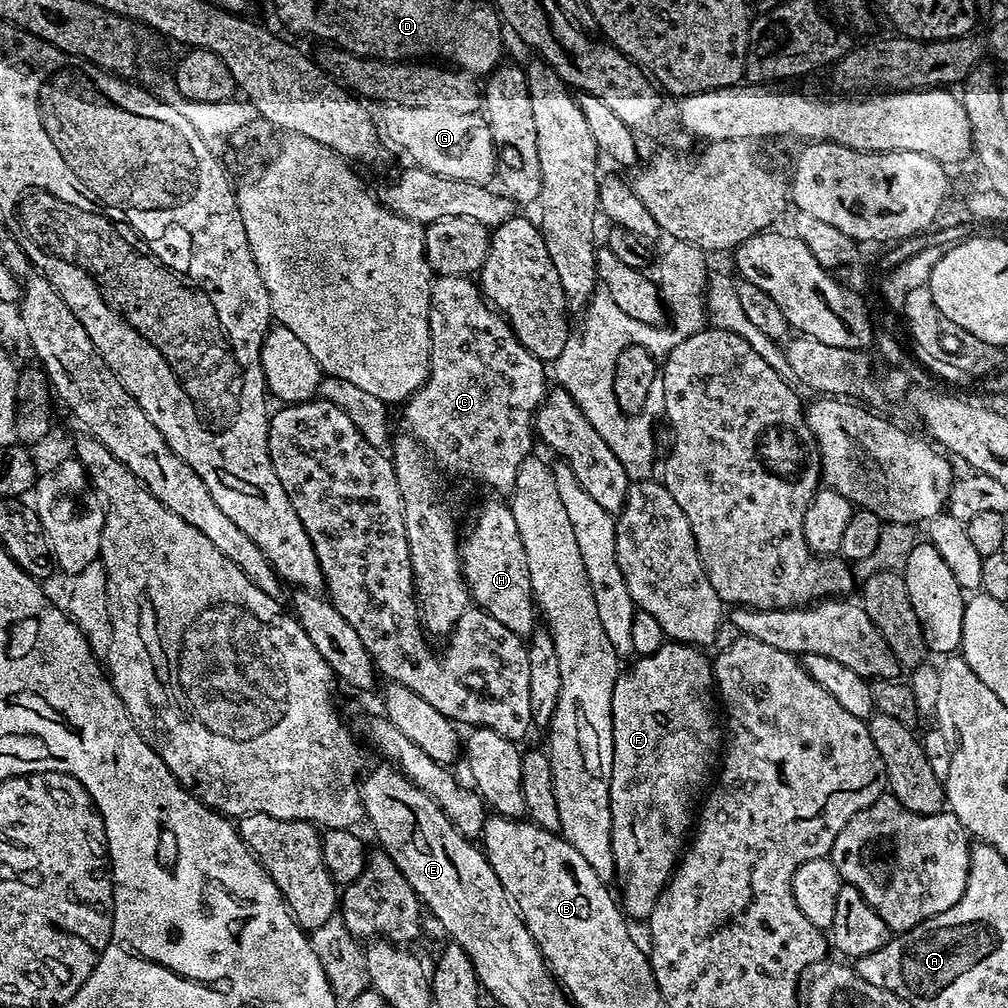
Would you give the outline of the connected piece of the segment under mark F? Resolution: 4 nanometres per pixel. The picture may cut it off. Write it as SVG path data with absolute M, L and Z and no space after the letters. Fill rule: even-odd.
M665 643L654 654L637 659L633 668L625 667L617 676L612 691L614 762L610 778L610 814L612 853L616 863L614 880L620 883L618 900L622 911L633 921L647 921L660 892L671 880L685 851L698 801L709 787L722 756L722 724L718 719L718 700L714 695L714 668L709 657L707 660L703 654L699 647L690 644Z

